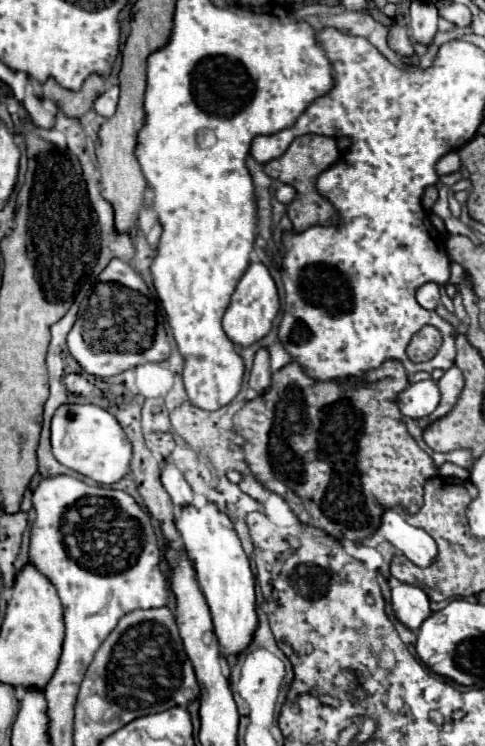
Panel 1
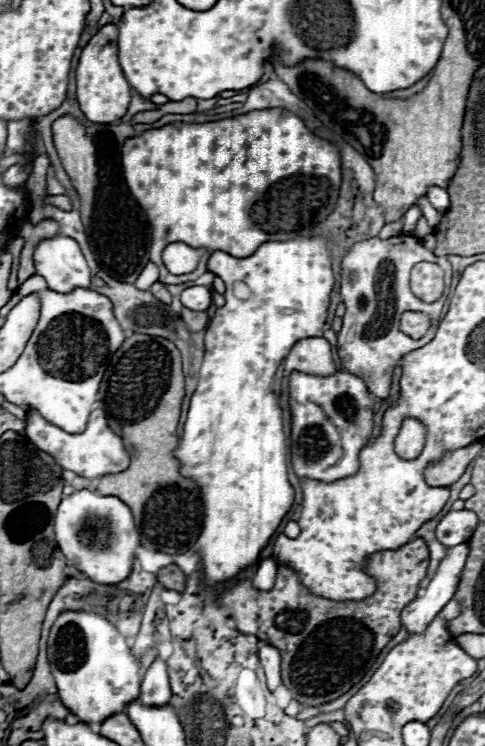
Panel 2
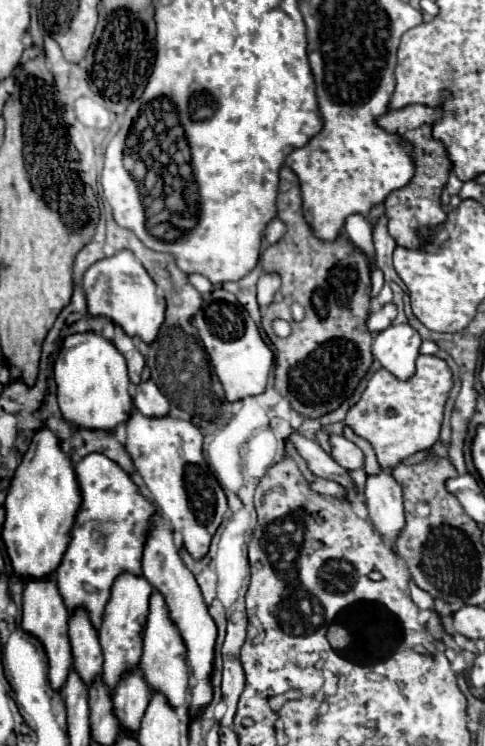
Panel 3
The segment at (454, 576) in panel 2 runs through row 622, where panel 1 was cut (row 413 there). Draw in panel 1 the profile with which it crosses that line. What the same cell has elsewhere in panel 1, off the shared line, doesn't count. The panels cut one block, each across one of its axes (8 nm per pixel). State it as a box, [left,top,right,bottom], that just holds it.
[398,380,440,418]

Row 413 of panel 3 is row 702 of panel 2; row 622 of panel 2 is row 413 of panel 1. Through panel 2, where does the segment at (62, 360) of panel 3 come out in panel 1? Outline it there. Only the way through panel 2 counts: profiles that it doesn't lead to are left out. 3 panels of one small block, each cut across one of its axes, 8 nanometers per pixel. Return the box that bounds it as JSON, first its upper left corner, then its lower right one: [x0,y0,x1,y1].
[52,404,132,484]

